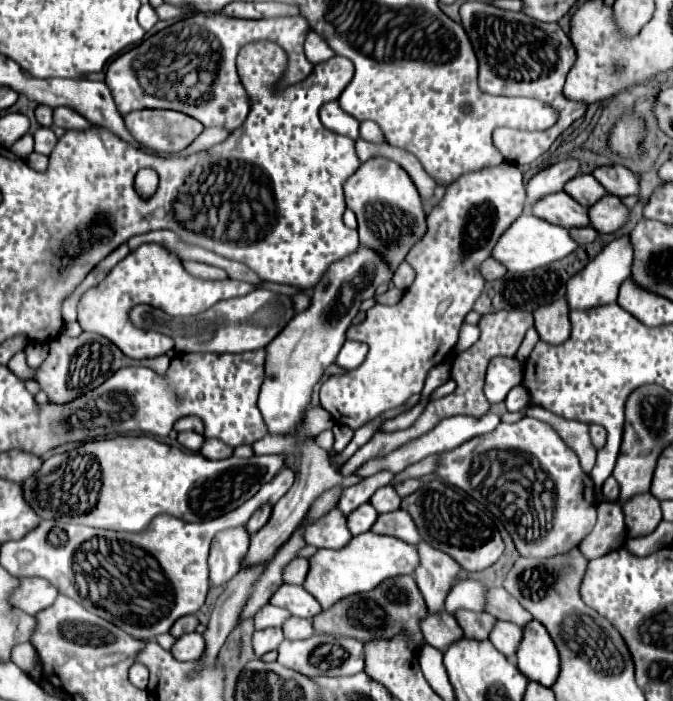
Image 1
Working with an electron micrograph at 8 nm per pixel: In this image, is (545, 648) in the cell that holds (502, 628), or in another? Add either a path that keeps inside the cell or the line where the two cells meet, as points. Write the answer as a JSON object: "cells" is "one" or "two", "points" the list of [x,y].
{"cells":"two","points":[[515,663],[518,646],[520,640],[523,638],[523,628]]}

